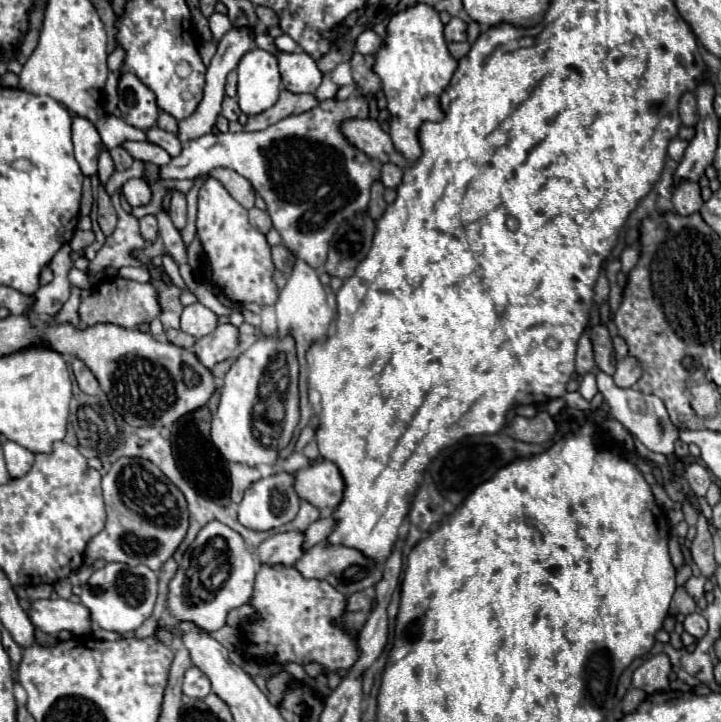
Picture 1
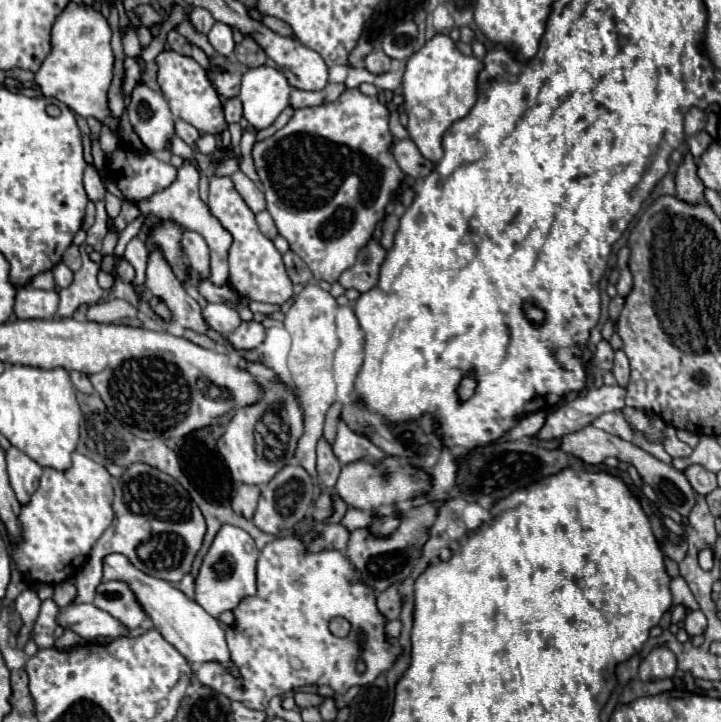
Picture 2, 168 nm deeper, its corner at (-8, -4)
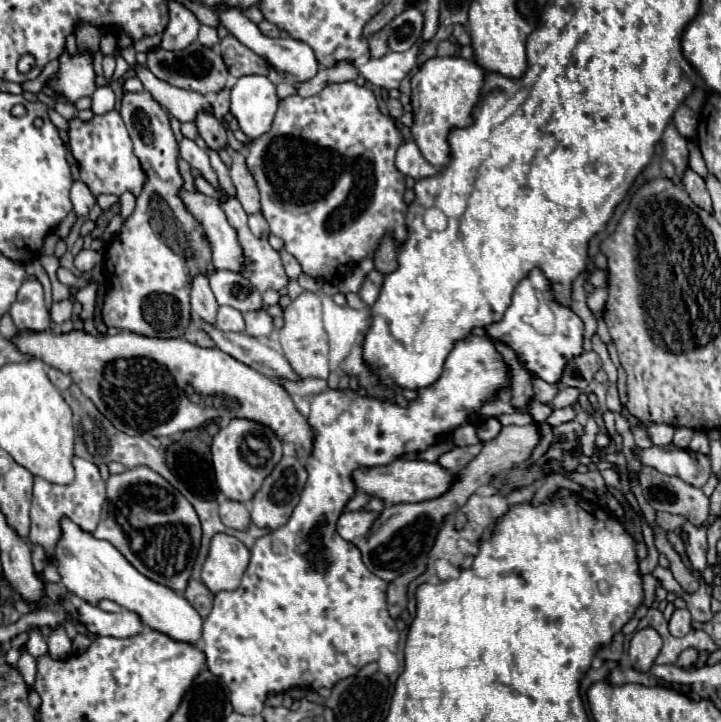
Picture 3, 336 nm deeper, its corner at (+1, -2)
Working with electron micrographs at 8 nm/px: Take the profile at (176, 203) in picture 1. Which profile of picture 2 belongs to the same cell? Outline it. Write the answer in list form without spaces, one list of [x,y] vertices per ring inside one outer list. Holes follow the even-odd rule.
[[[183,230],[181,244],[183,244],[183,250],[185,250],[187,258],[189,258],[191,268],[197,270],[197,274],[201,278],[207,278],[209,248],[207,248],[207,242],[203,240],[203,236],[197,234],[197,232],[191,232],[191,230]]]

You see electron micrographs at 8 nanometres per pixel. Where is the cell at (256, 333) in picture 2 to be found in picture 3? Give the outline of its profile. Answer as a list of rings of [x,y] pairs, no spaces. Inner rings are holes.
[[[256,310],[256,312],[246,312],[244,314],[244,320],[246,320],[246,332],[250,336],[268,336],[272,330],[274,330],[274,324],[272,324],[272,316],[266,312],[266,310]]]

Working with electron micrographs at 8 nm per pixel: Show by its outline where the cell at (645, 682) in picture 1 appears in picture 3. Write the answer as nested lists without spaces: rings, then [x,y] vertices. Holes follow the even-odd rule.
[[[654,628],[636,630],[630,640],[630,648],[628,648],[630,666],[640,672],[648,672],[660,648],[662,648],[662,638]]]

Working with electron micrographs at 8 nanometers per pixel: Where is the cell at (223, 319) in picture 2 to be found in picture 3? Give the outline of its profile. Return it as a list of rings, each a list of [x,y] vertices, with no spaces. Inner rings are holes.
[[[220,306],[216,326],[222,332],[244,332],[244,314],[230,306]]]

